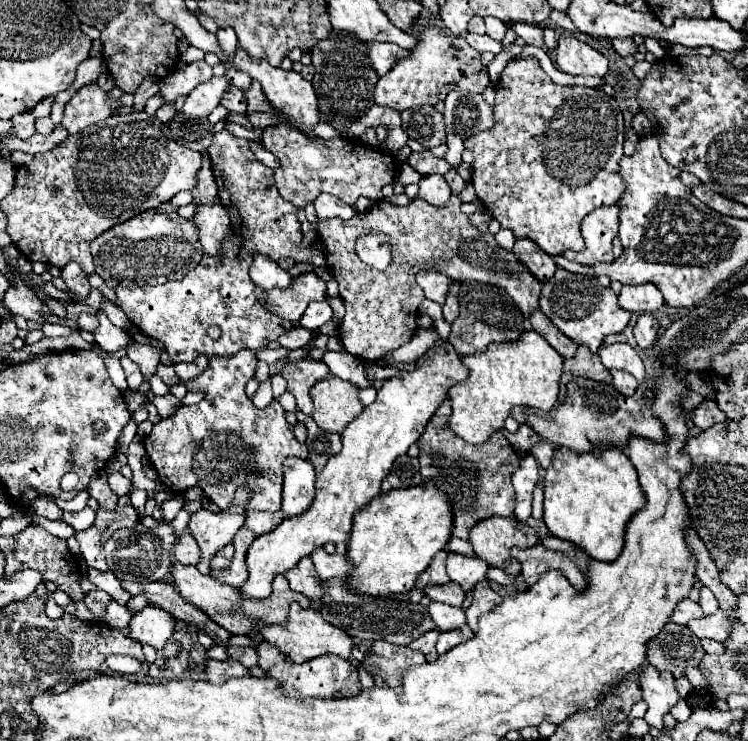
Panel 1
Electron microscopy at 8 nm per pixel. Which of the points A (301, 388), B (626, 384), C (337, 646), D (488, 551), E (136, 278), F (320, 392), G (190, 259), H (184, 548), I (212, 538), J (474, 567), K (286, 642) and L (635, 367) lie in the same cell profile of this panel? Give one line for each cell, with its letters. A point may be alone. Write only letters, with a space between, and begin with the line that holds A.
A
B
C K
D
E G
F
H
I
J
L

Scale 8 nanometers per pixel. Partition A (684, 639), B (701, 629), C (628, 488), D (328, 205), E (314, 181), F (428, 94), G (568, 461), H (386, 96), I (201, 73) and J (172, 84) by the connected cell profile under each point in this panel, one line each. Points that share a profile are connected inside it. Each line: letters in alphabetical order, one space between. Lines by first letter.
A
B
C G
D
E
F H
I J

